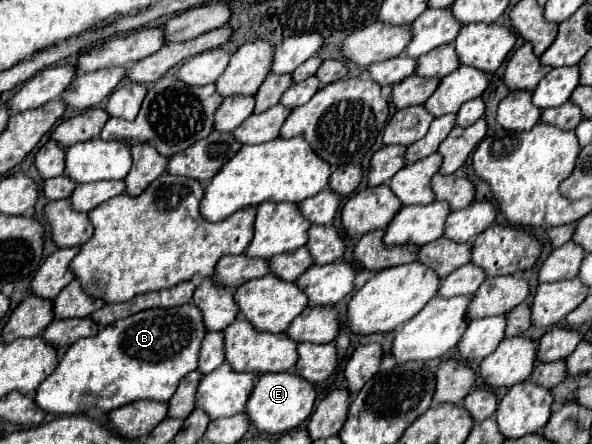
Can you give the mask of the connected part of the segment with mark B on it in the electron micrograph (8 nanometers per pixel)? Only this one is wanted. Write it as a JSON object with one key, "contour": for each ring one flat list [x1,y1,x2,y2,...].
{"contour":[[193,302,167,310,151,308,137,312,125,320,117,320,115,324,105,326,103,330,99,330,97,336,81,338,75,344,71,344,67,352,59,358,59,364,53,370,53,374,39,384,33,400,43,412,49,414,85,414,89,408,121,408,135,400,167,402,173,396,179,380,197,368,197,354,205,334,207,330,203,326,201,312]]}

